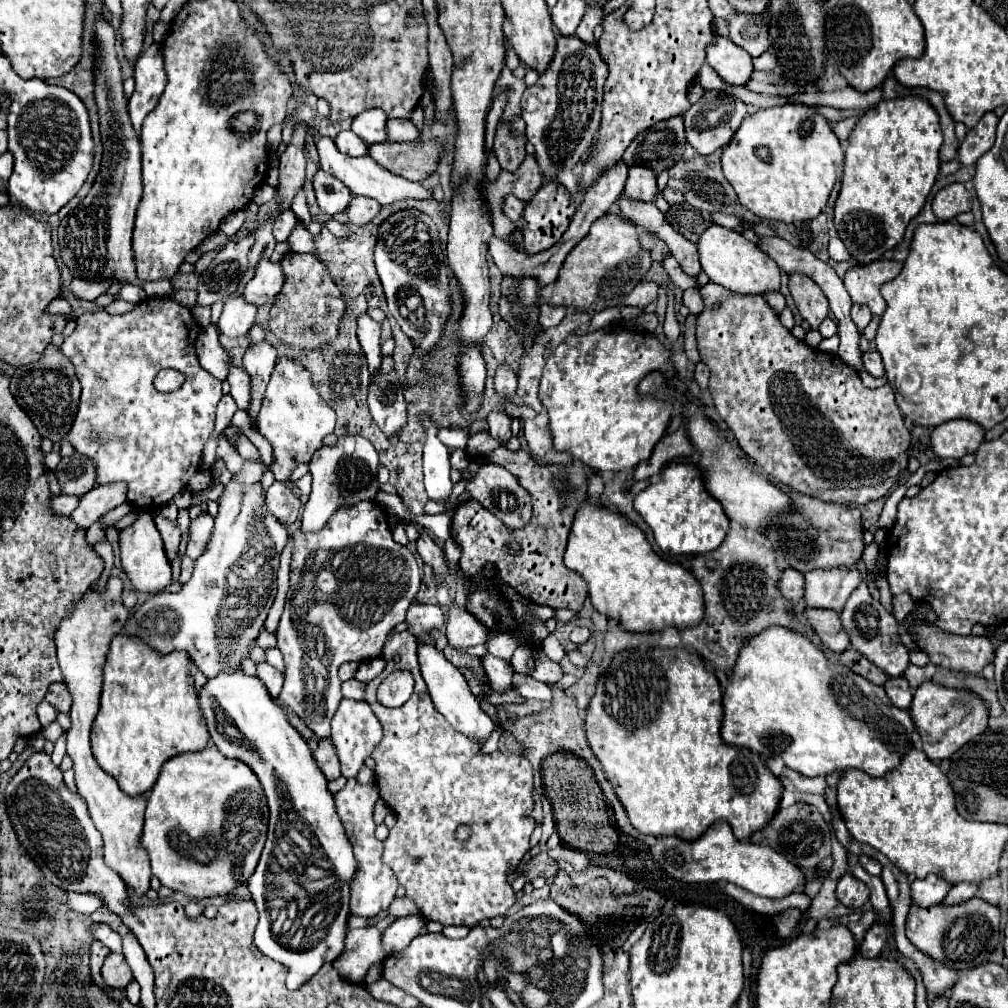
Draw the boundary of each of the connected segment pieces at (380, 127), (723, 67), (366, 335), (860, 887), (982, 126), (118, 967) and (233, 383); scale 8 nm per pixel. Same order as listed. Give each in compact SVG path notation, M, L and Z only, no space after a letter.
M374 109L374 111L364 111L362 115L358 115L352 121L352 131L368 145L372 143L382 143L386 141L386 115L382 115L382 111Z
M720 35L706 47L706 63L732 85L744 85L752 73L752 57L728 37Z
M362 313L358 315L356 319L358 323L358 339L360 339L360 345L366 353L366 359L368 359L368 365L370 365L370 375L376 375L380 371L380 365L382 365L382 355L380 355L380 323L376 323L368 313Z
M844 873L836 883L836 899L846 907L862 907L870 897L866 883L856 879L852 873Z
M994 111L986 113L976 127L972 127L966 135L966 139L962 141L960 149L958 149L958 159L962 165L974 165L992 145L994 145L994 137L996 137L996 123L998 117Z
M110 953L106 959L104 959L104 967L102 967L102 979L108 987L118 987L118 989L124 989L130 981L132 981L132 975L130 975L130 967L126 965L124 961L124 955L122 953Z
M230 365L228 383L230 383L230 395L238 403L238 409L246 409L248 401L250 401L250 377L246 375L246 371Z

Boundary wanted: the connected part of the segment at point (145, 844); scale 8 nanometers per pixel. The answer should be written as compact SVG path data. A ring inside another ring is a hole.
M210 745L206 751L200 753L182 753L174 759L170 759L162 769L160 769L160 777L148 797L148 807L146 807L146 821L144 821L144 829L140 835L140 847L148 853L150 865L152 865L152 875L160 879L160 883L172 891L184 893L190 899L212 899L212 897L222 897L228 895L230 891L234 891L236 887L244 885L250 875L254 873L260 853L264 849L266 843L266 831L268 831L268 803L262 791L262 785L258 783L258 777L254 775L254 771L250 771L250 767L246 767L246 763L238 761L238 759L228 759L224 757L214 745Z

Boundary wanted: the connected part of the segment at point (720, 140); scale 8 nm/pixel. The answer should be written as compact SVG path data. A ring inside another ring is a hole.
M706 91L706 95L700 99L700 103L692 105L686 113L684 125L686 125L686 141L700 153L710 155L716 149L730 143L732 135L738 131L742 119L746 115L746 103L740 101L734 95L726 95L720 91Z

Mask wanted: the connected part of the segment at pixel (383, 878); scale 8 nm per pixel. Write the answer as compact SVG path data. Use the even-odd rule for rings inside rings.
M356 777L348 779L346 787L334 795L336 811L344 823L346 835L348 835L352 849L354 849L354 857L358 861L356 875L350 883L350 913L358 915L358 917L374 917L374 915L380 915L382 911L386 911L396 895L396 889L398 889L398 881L394 879L394 873L390 871L390 867L386 867L380 861L382 841L378 841L374 835L376 823L372 819L372 811L374 811L374 803L378 801L378 797L380 795L378 795L376 783L358 785Z

